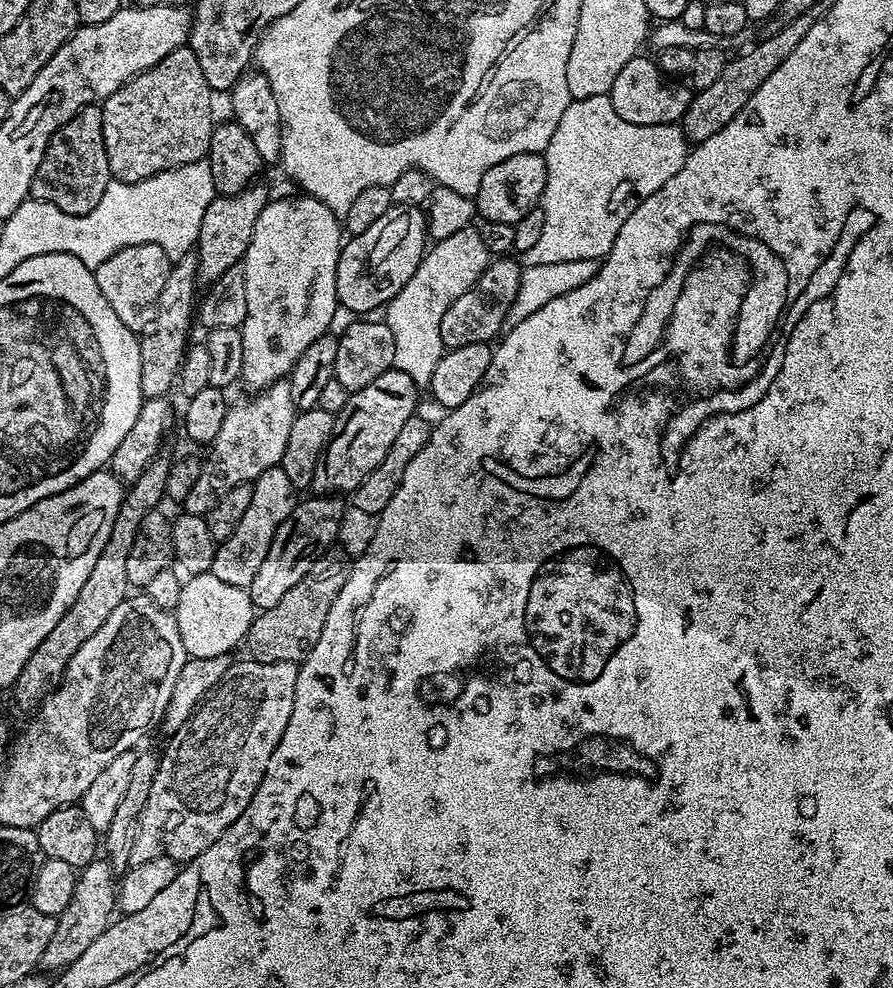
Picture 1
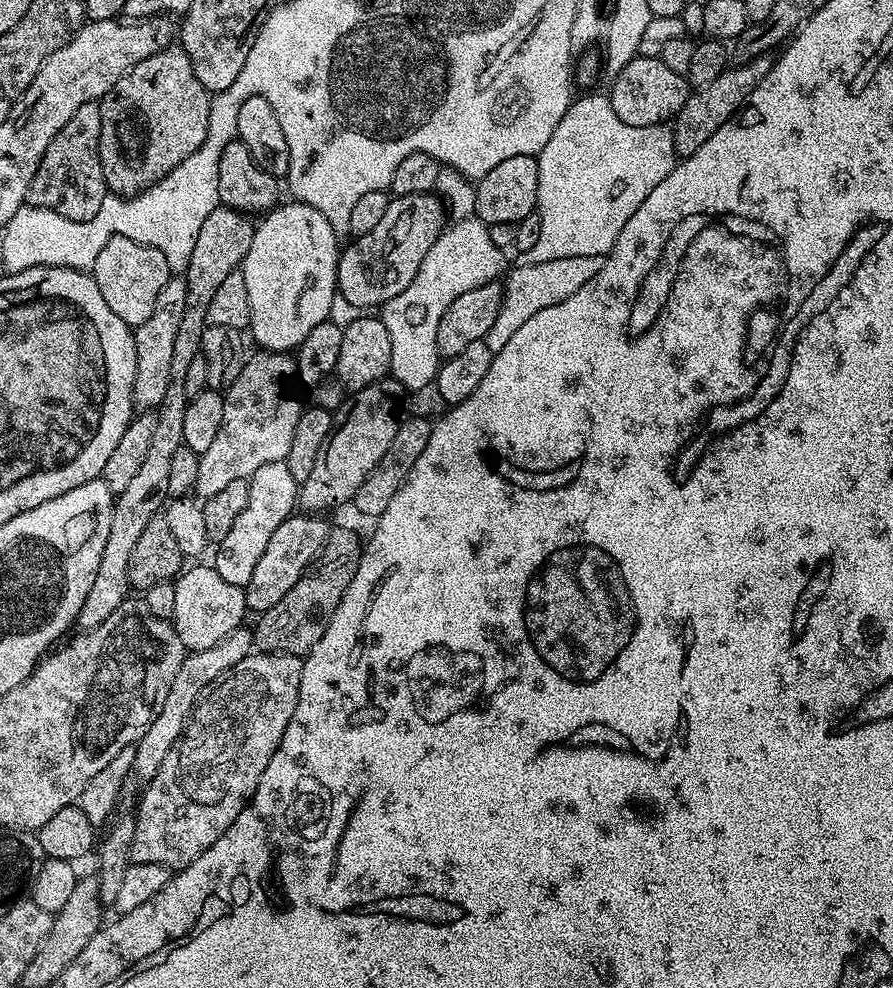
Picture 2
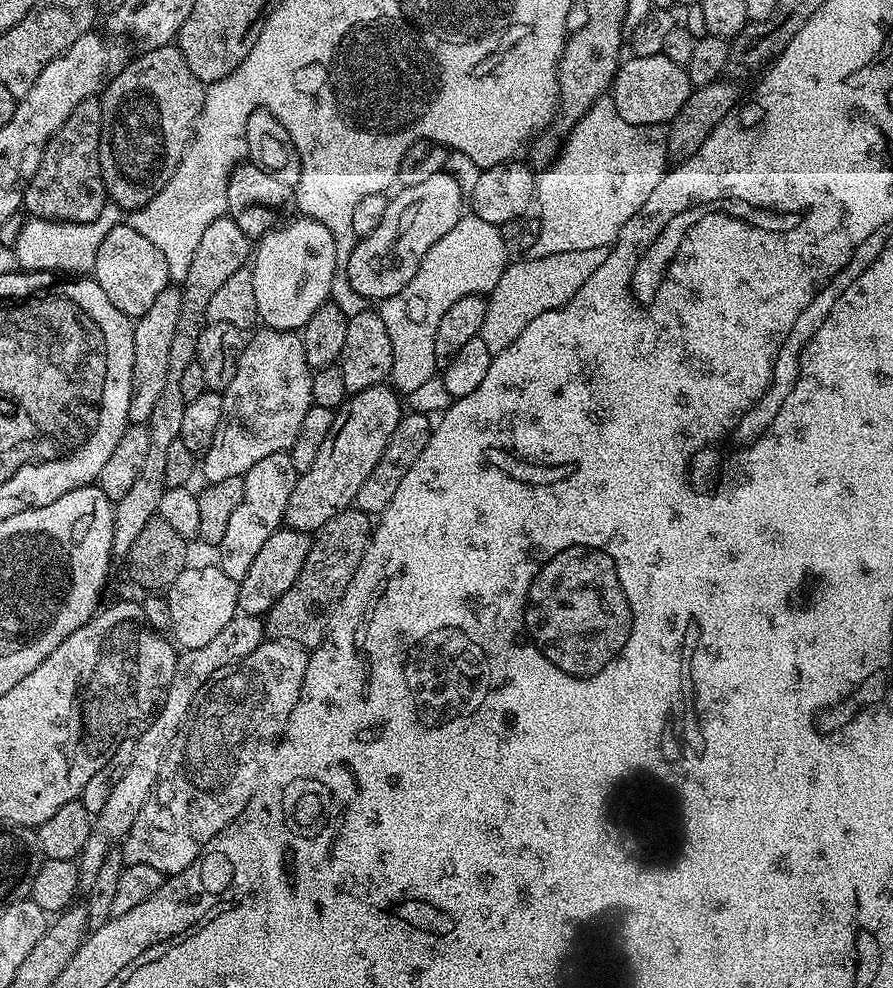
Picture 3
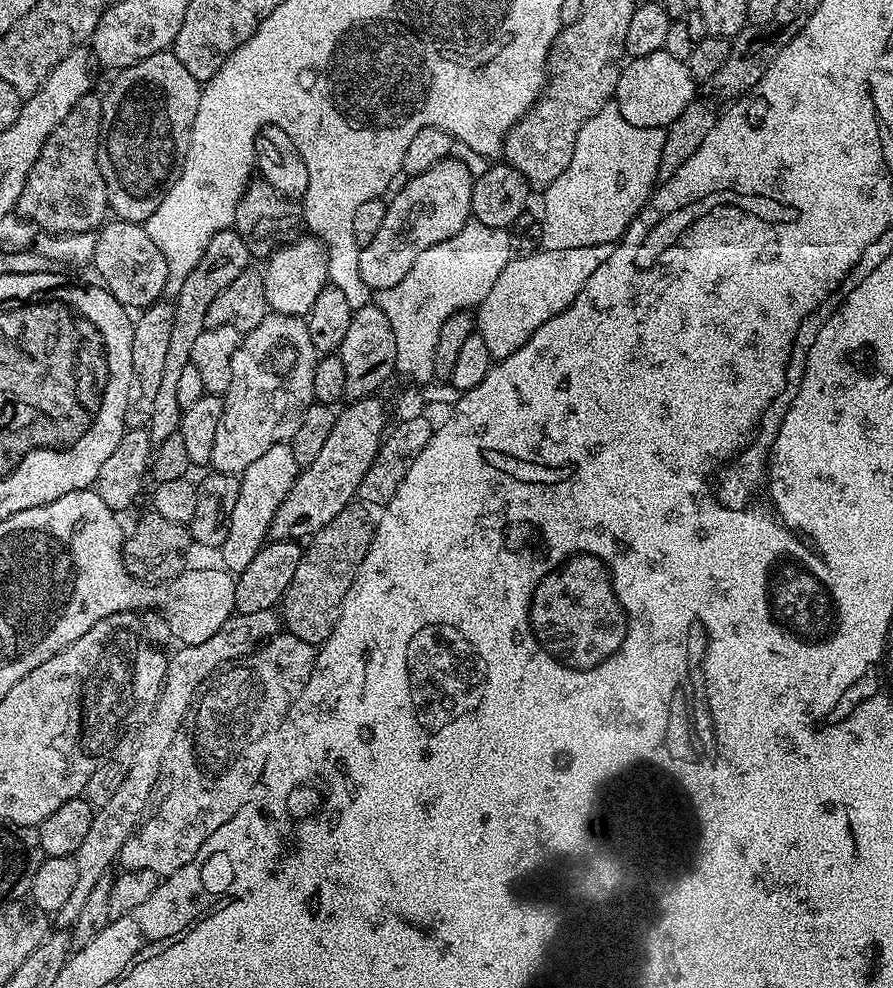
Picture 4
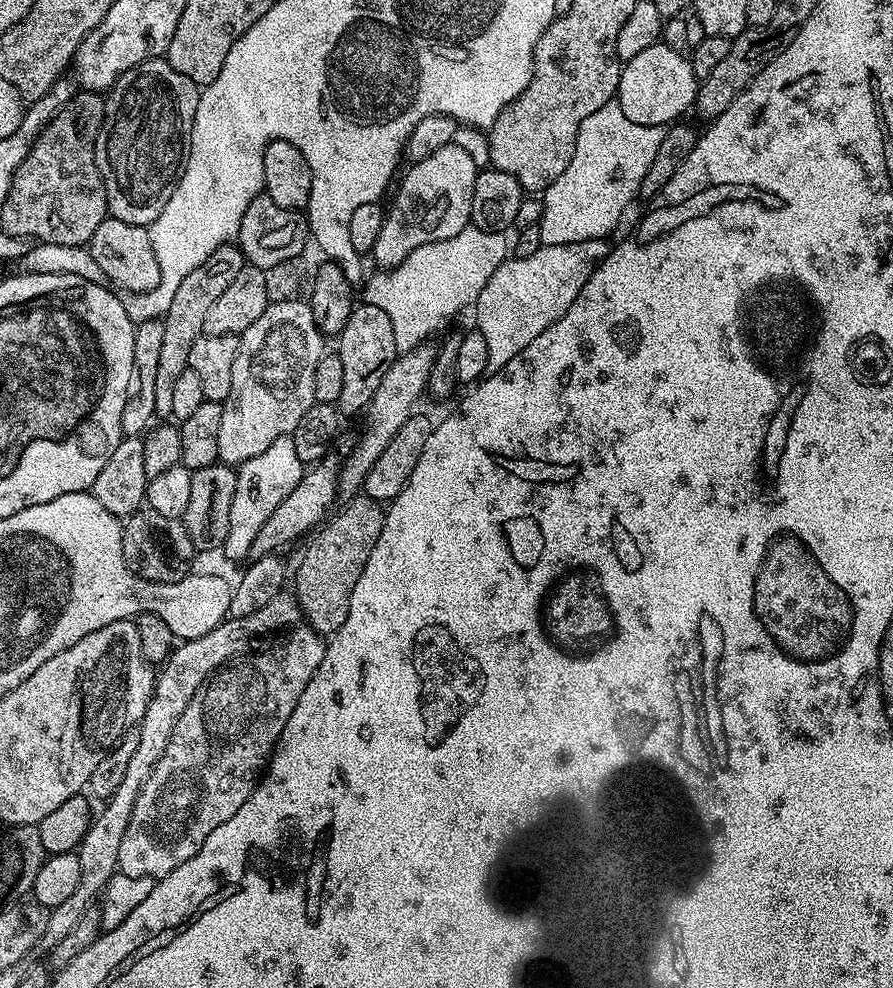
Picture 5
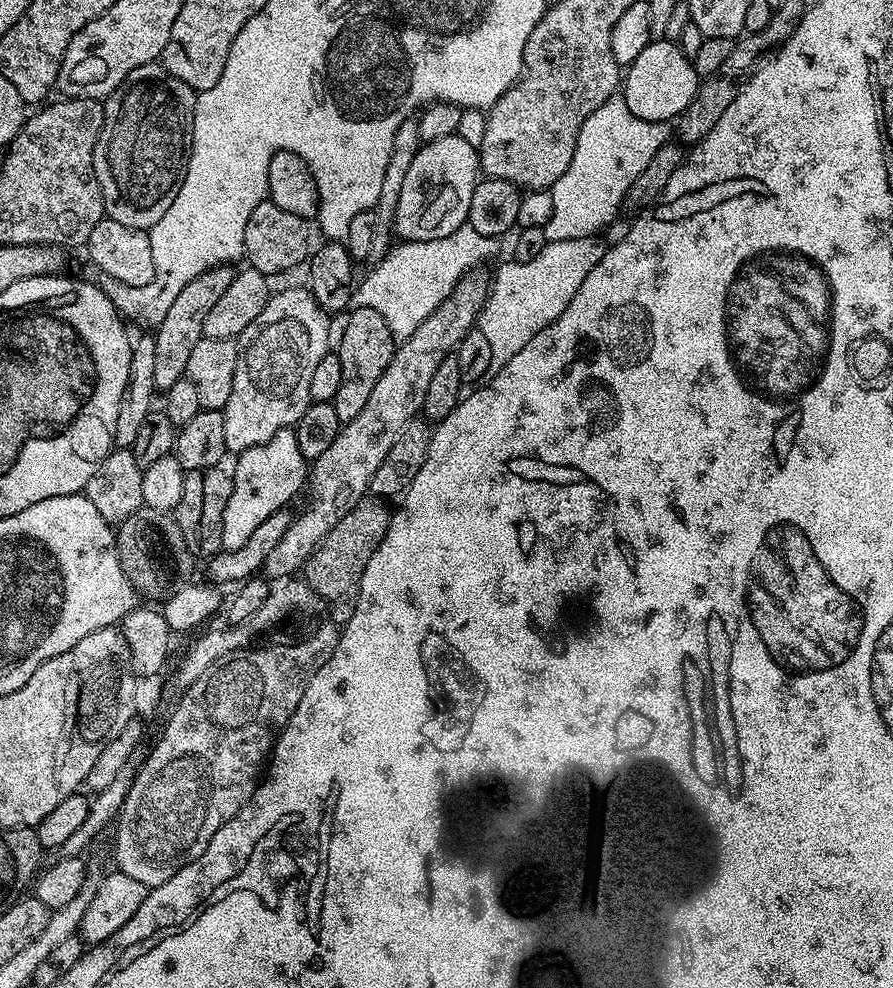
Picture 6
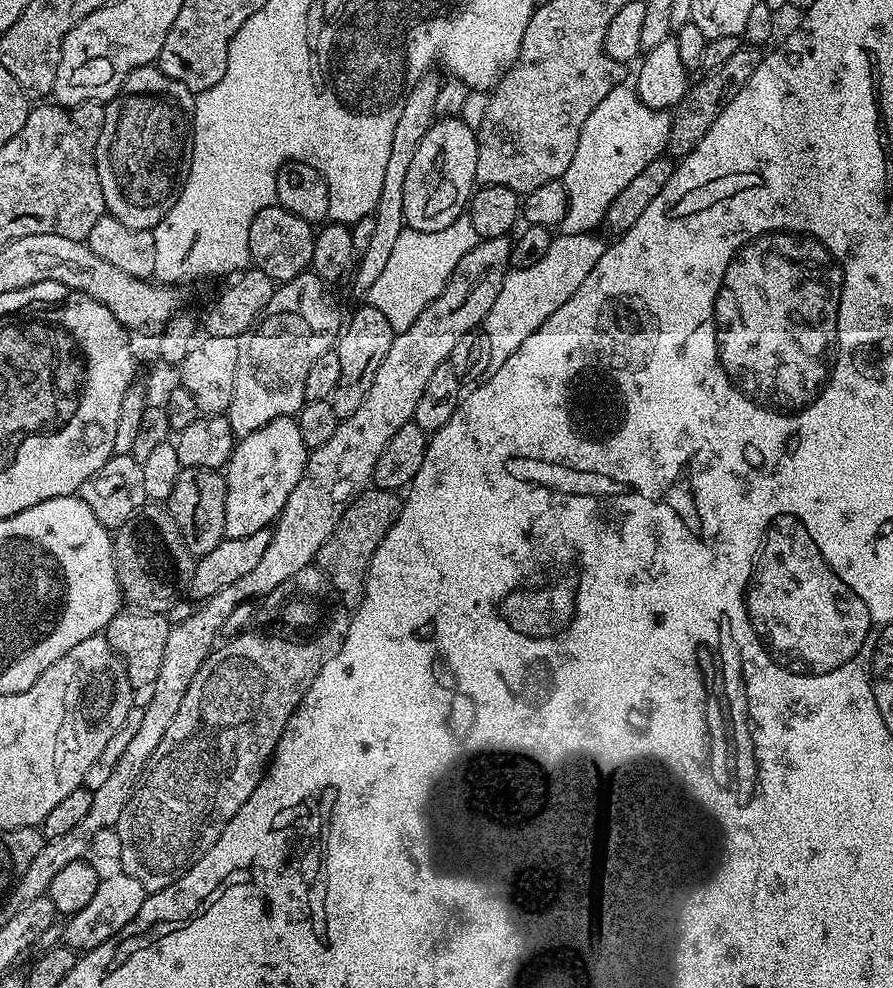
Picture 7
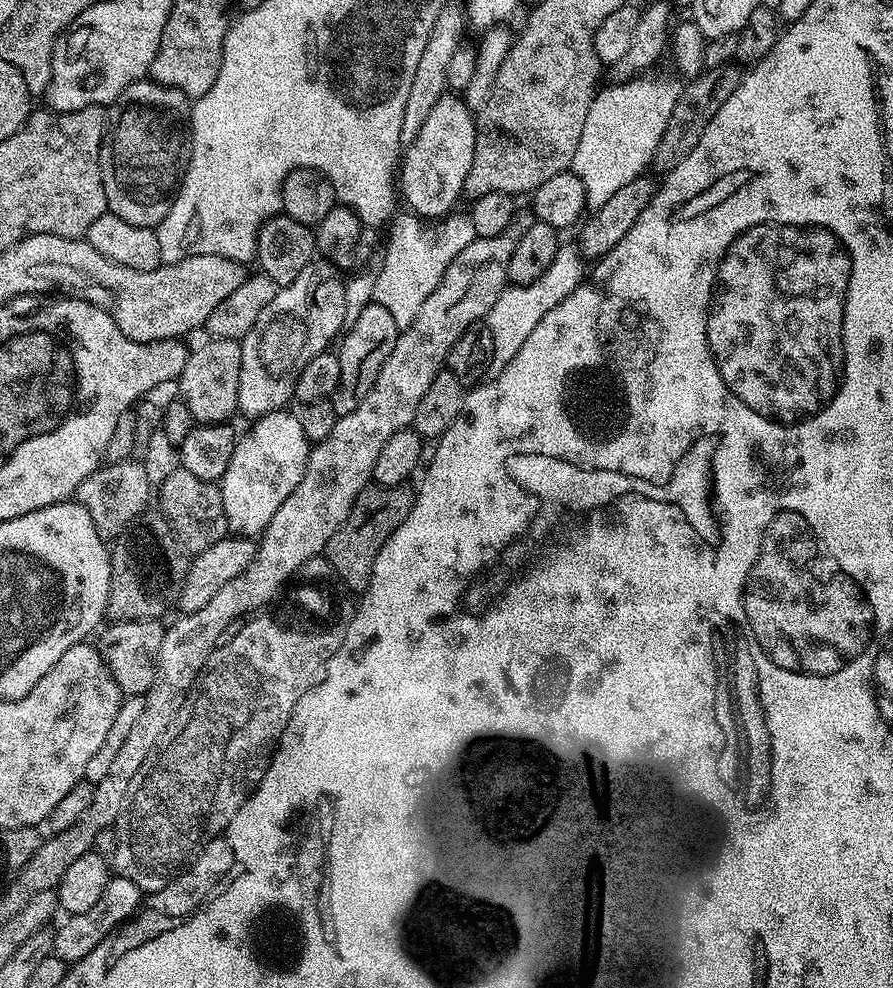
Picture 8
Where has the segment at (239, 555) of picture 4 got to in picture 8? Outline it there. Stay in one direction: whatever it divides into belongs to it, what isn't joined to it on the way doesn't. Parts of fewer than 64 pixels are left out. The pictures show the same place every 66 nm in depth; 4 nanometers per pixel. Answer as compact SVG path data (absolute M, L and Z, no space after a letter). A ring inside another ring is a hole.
M295 411L257 416L251 424L252 429L237 439L230 466L226 466L226 474L218 481L218 487L229 533L256 538L270 526L270 518L274 518L278 506L294 494L294 486L302 482L310 445L306 434L302 434L302 422Z

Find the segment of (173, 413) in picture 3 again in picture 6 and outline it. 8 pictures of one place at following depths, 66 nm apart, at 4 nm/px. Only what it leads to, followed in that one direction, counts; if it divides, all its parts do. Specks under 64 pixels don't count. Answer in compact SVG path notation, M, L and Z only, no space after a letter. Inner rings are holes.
M218 264L194 278L194 282L186 282L182 291L173 300L167 301L164 317L160 325L154 329L154 382L157 389L166 390L174 386L174 382L185 379L190 362L190 353L194 346L204 339L202 322L206 322L206 313L212 309L214 302L222 298L223 292L234 282L237 269L232 264Z

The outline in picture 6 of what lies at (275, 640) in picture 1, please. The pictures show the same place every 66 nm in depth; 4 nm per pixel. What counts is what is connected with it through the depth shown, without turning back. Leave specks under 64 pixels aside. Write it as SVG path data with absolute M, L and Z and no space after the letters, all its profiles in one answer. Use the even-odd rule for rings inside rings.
M371 494L359 500L353 508L349 508L342 522L338 522L338 526L334 526L334 530L330 530L330 534L322 538L322 542L302 569L303 579L314 586L327 608L329 604L328 612L337 620L337 625L343 626L351 618L356 595L360 593L366 562L370 562L374 550L378 550L392 521L392 512L384 504L387 503L383 499Z

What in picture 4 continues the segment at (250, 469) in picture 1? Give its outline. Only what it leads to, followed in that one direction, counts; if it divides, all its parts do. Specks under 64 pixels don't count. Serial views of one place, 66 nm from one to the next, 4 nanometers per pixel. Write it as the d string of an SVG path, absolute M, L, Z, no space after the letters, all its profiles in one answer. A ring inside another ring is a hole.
M269 311L268 315L254 326L254 330L243 333L238 350L234 350L231 364L232 377L224 396L222 422L218 422L218 438L214 438L214 454L211 467L218 472L239 474L246 470L270 446L291 441L294 430L302 422L302 414L313 404L314 366L318 353L314 342L310 342L308 321L303 316L287 316Z

